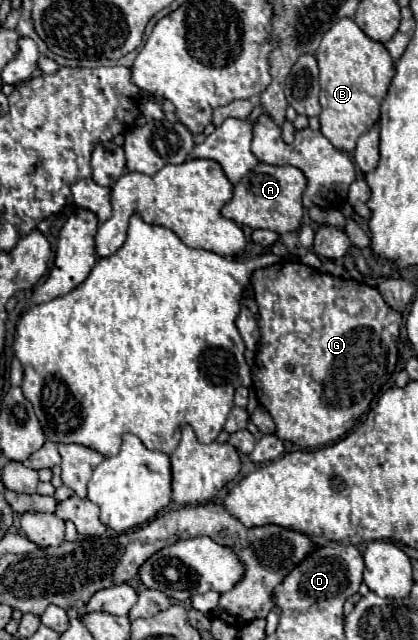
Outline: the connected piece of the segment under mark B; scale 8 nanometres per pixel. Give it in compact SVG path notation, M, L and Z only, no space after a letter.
M352 19L336 21L316 51L320 67L320 131L322 135L340 151L354 151L356 141L380 117L380 103L388 93L390 81L394 77L394 61L388 49L370 39Z

